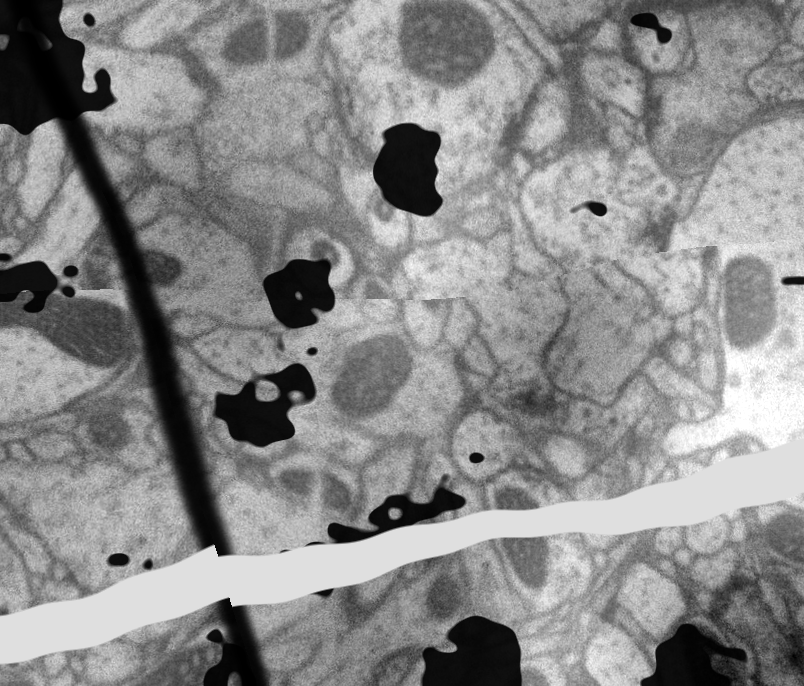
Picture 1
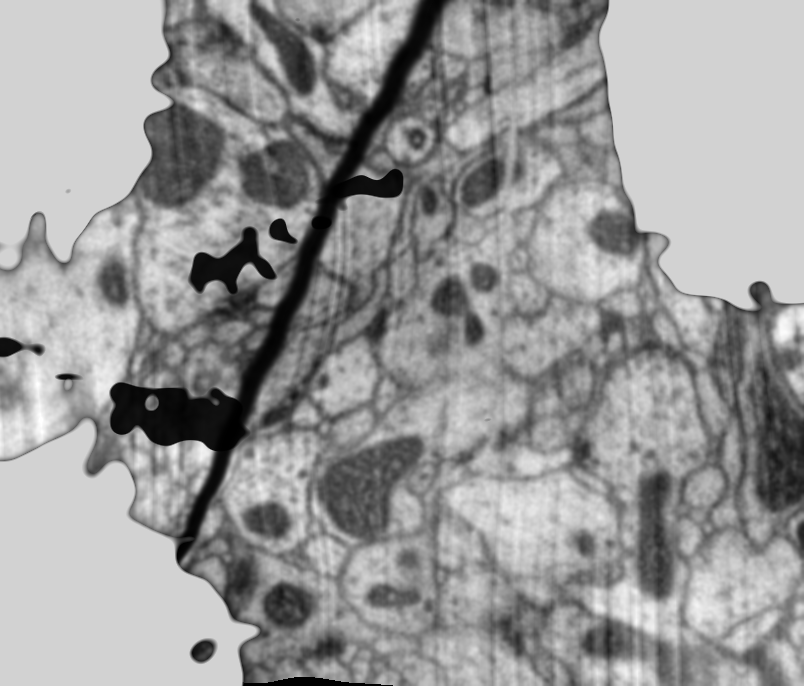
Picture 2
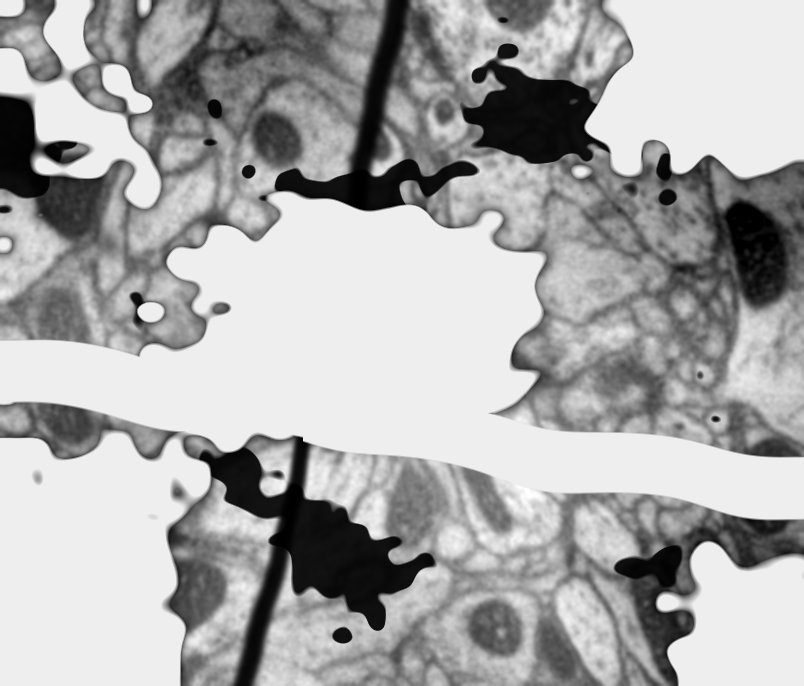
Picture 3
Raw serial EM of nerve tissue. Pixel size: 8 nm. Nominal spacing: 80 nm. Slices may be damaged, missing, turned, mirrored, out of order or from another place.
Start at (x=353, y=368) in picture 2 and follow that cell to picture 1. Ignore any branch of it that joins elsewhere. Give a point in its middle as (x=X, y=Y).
(x=485, y=444)

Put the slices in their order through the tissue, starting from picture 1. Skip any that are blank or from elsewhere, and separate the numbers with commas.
1, 3, 2

